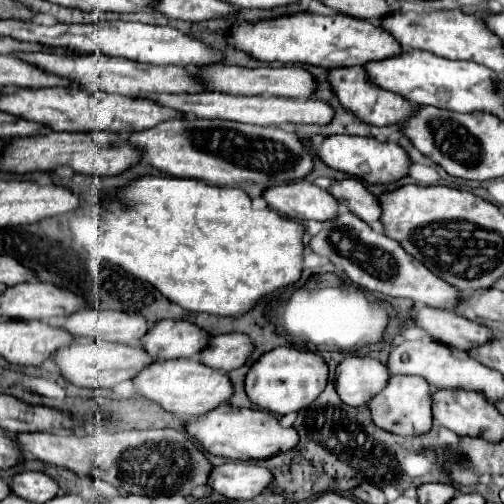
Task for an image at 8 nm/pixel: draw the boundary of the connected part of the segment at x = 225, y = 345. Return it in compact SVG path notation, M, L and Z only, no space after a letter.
M231 332L231 334L219 334L211 336L209 346L199 354L201 362L215 368L231 372L235 368L241 368L253 352L253 340L247 334Z

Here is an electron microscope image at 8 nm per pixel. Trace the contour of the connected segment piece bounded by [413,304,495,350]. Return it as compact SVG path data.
M415 304L413 320L417 322L417 326L433 334L437 342L459 348L459 350L479 348L495 338L493 332L483 324L477 324L455 312L435 310L423 304Z

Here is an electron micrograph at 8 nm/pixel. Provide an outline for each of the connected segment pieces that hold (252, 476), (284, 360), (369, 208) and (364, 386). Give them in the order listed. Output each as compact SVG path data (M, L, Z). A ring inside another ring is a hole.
M227 462L213 468L207 486L227 498L251 500L259 496L271 484L271 480L273 474L265 466L249 462Z
M275 348L263 354L249 370L245 378L245 390L251 402L273 412L273 414L289 414L307 408L327 386L329 366L327 362L315 354L295 348Z
M353 178L339 180L329 192L339 200L341 206L349 208L369 226L373 226L373 222L379 222L381 218L379 200L363 186L361 180L353 180Z
M347 356L335 372L335 388L341 400L349 406L367 404L383 386L387 386L387 378L391 376L387 366L375 358L359 358Z

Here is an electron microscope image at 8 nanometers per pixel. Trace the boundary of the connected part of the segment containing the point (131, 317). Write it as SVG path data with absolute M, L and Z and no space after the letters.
M101 308L71 314L61 326L79 338L89 336L93 340L107 340L119 344L137 344L149 330L149 322L141 314Z

